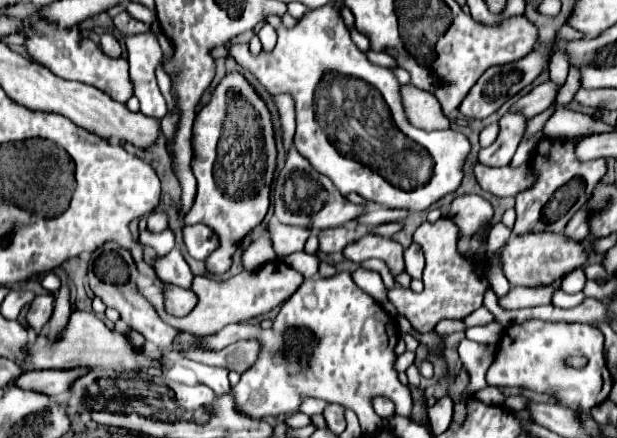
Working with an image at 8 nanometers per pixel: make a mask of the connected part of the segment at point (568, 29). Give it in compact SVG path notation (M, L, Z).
M567 21L559 27L557 35L555 35L559 41L579 41L579 39L585 39L585 33L573 29L571 25L567 25Z

